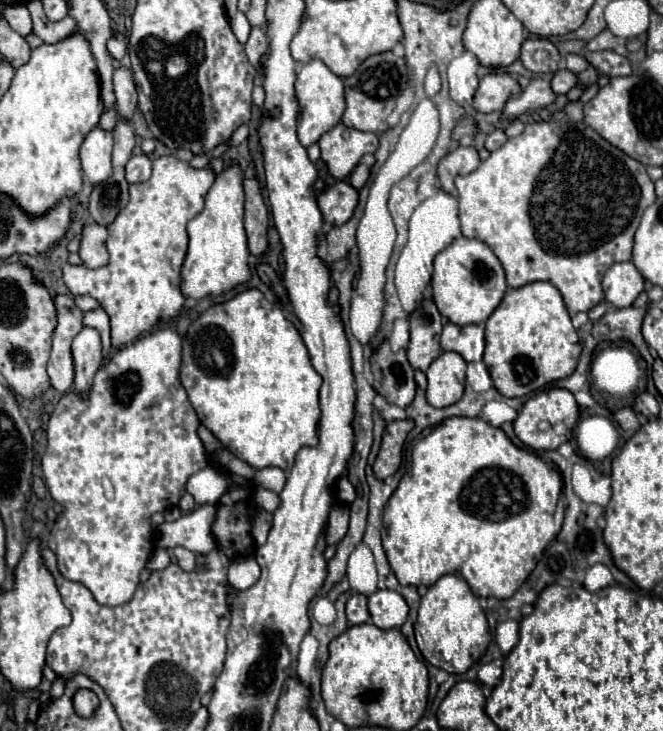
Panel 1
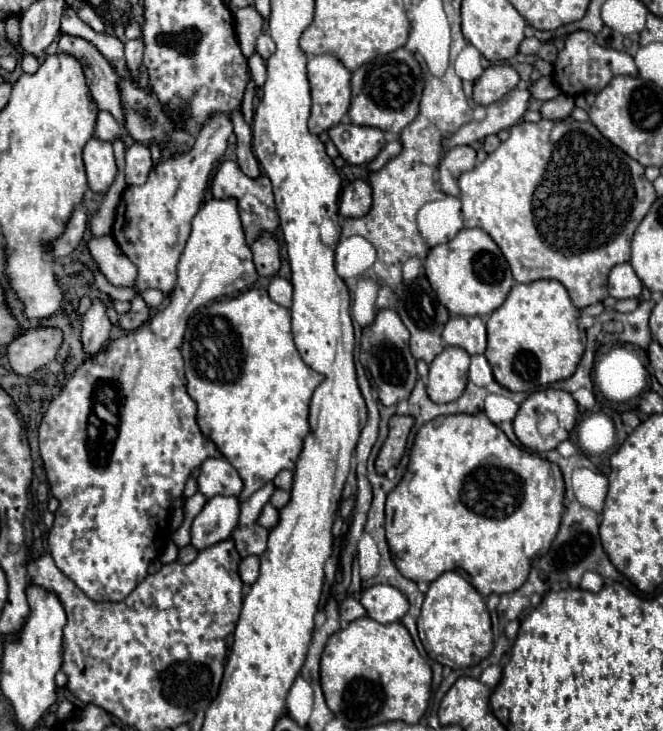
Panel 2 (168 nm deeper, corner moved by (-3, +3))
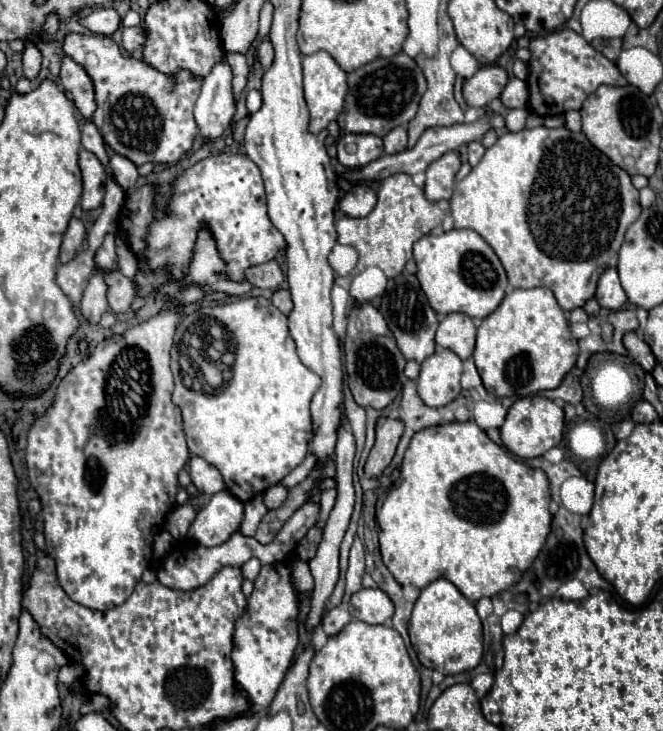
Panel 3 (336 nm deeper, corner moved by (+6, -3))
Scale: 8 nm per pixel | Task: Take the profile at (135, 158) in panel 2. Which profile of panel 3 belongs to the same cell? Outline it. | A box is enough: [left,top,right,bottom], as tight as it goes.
[110,155,138,191]

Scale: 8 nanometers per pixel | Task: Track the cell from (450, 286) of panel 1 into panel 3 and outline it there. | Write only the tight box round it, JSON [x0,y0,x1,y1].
[414,229,508,319]

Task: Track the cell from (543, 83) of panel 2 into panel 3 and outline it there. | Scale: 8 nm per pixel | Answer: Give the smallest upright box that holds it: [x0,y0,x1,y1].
[500,79,528,109]

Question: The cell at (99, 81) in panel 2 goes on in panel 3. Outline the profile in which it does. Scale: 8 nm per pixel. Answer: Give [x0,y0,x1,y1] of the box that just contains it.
[60,57,96,117]

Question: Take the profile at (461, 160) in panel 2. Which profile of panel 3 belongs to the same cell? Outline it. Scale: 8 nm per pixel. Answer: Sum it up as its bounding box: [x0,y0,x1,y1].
[424,153,460,201]

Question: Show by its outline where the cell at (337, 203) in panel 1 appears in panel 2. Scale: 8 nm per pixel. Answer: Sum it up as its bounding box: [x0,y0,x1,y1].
[339,181,373,217]

